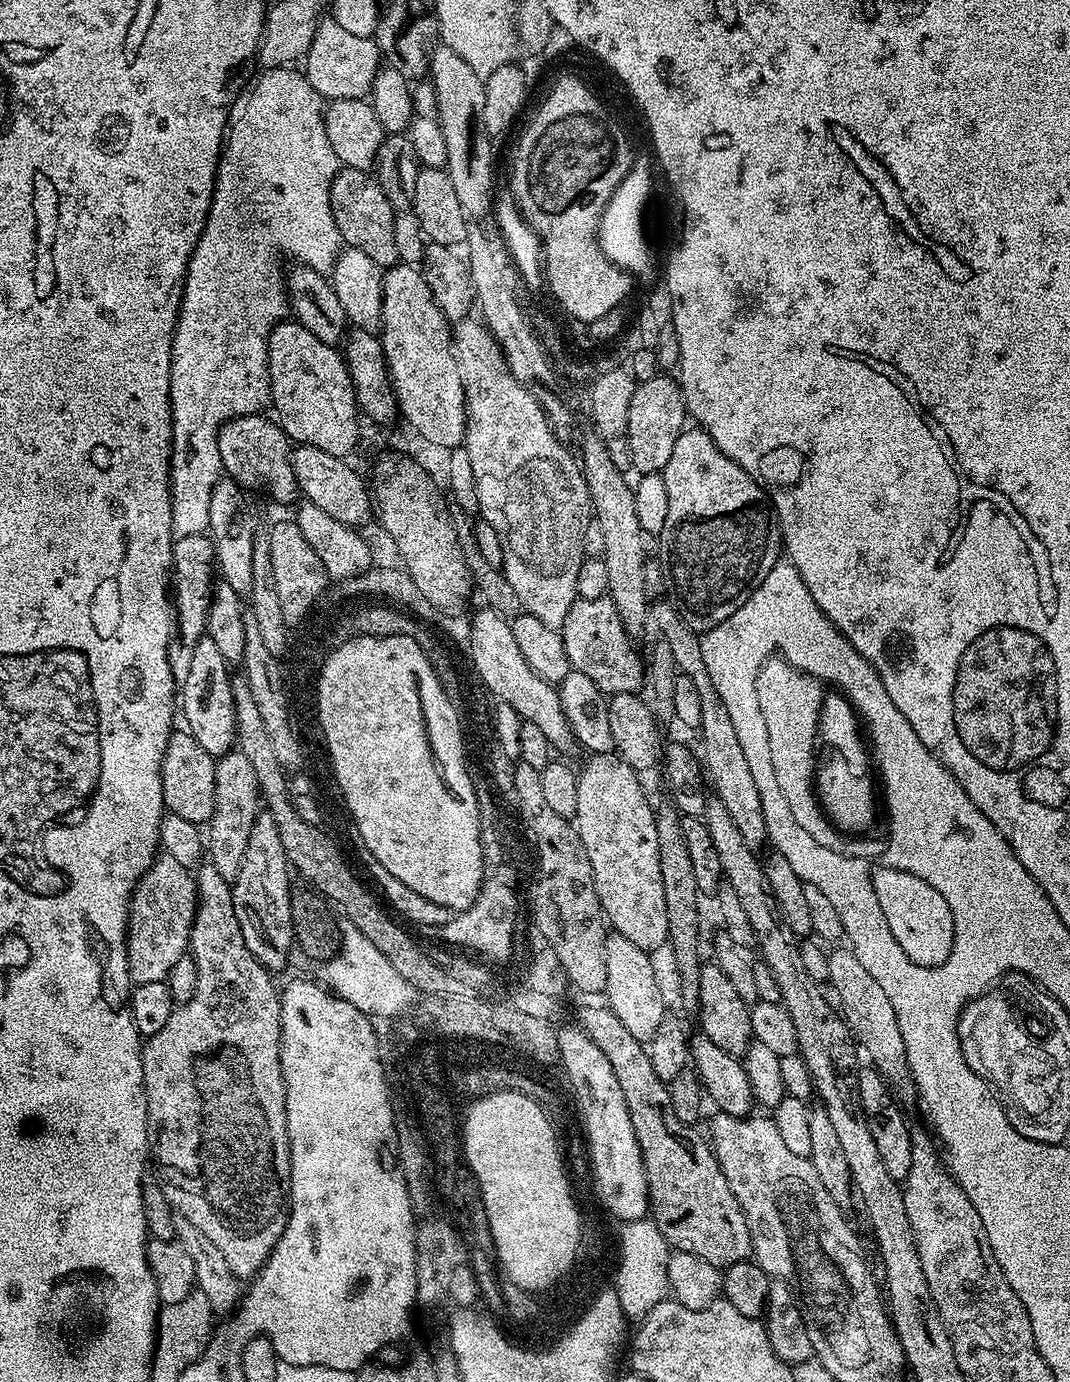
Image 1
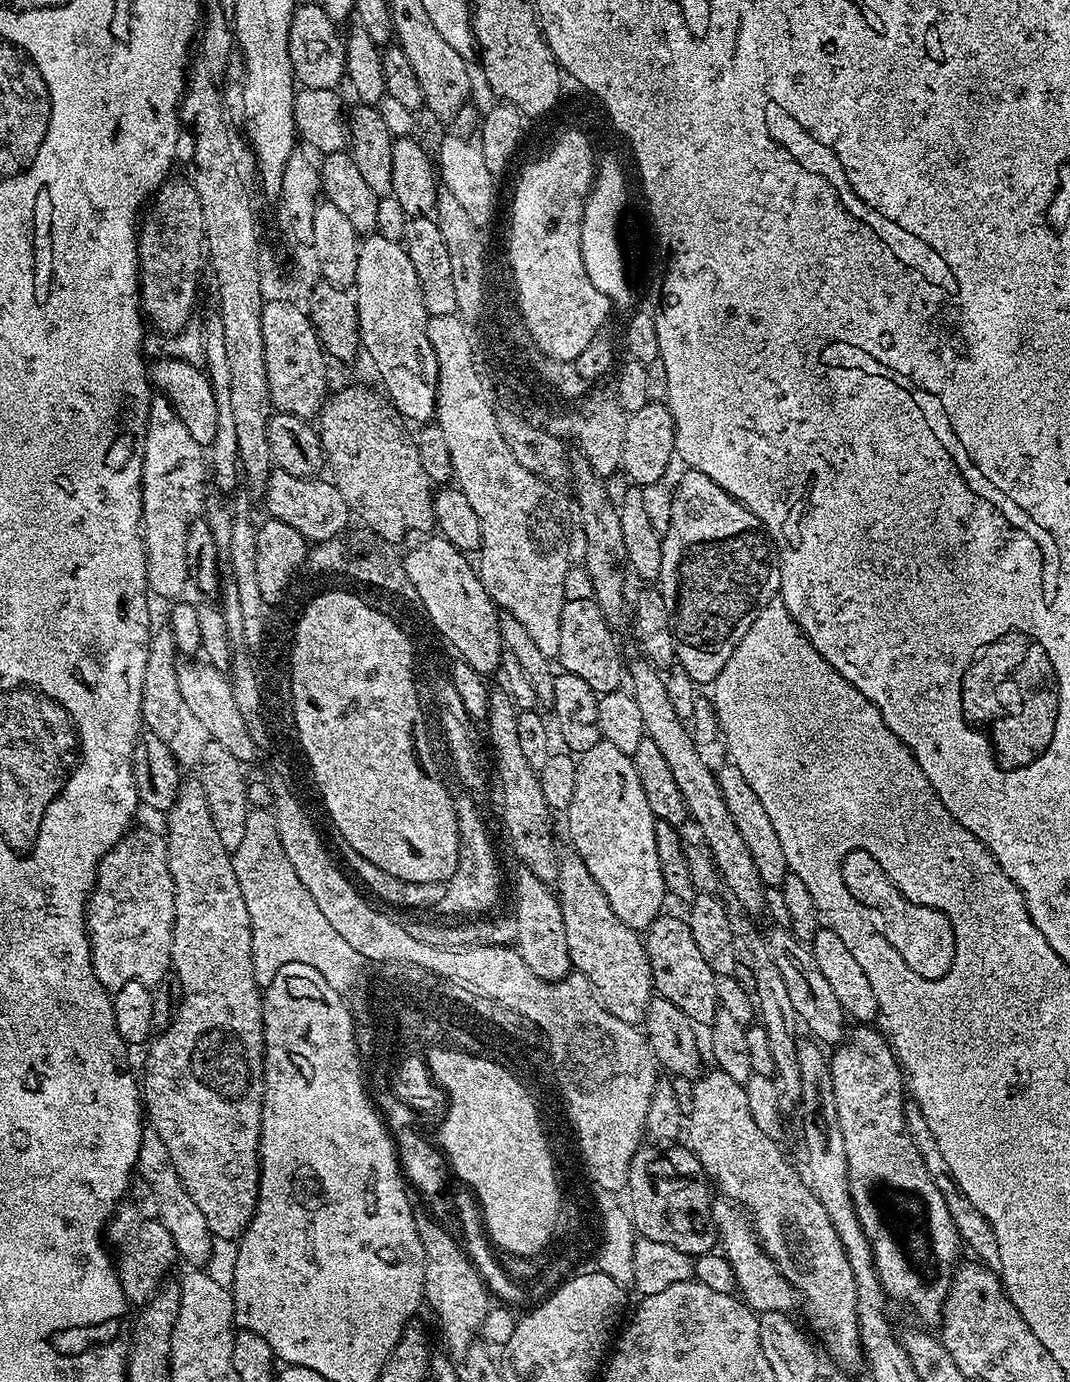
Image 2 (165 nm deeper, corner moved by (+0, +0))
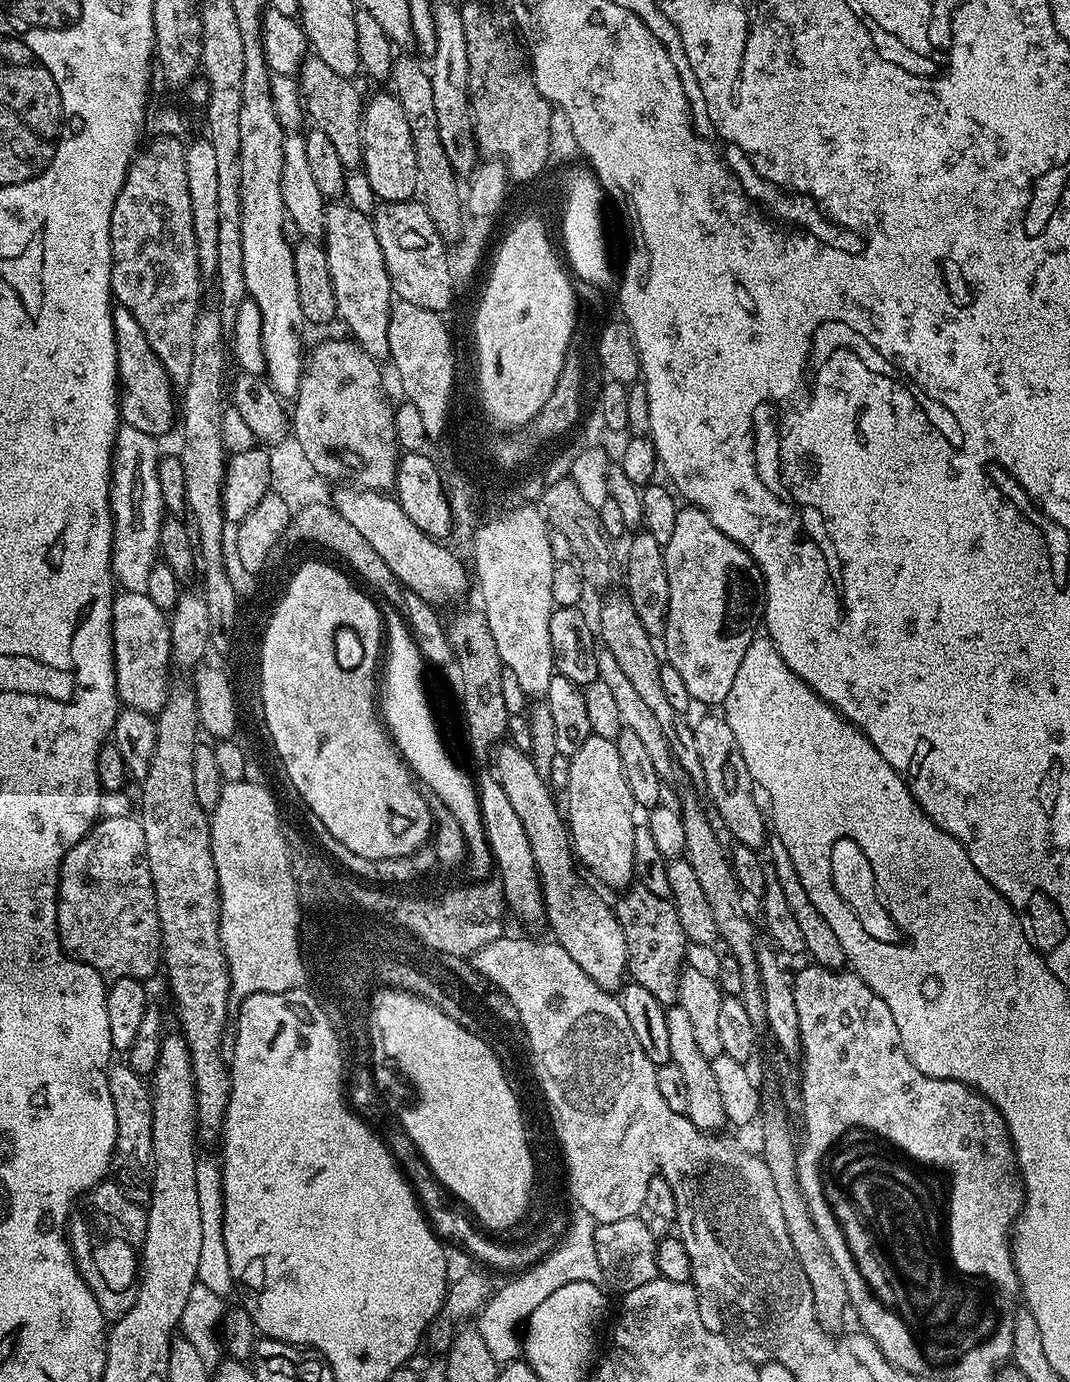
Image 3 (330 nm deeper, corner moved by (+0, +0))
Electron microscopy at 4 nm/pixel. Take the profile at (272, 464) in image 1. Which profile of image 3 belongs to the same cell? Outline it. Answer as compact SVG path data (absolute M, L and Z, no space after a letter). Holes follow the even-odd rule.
M119 306L113 307L112 325L116 335L116 353L118 354L118 403L119 419L127 427L142 430L157 438L163 438L178 420L178 396L174 391L172 379L166 374L166 366L150 350L150 342L146 342L146 334L142 334L142 326L134 322L134 314Z

